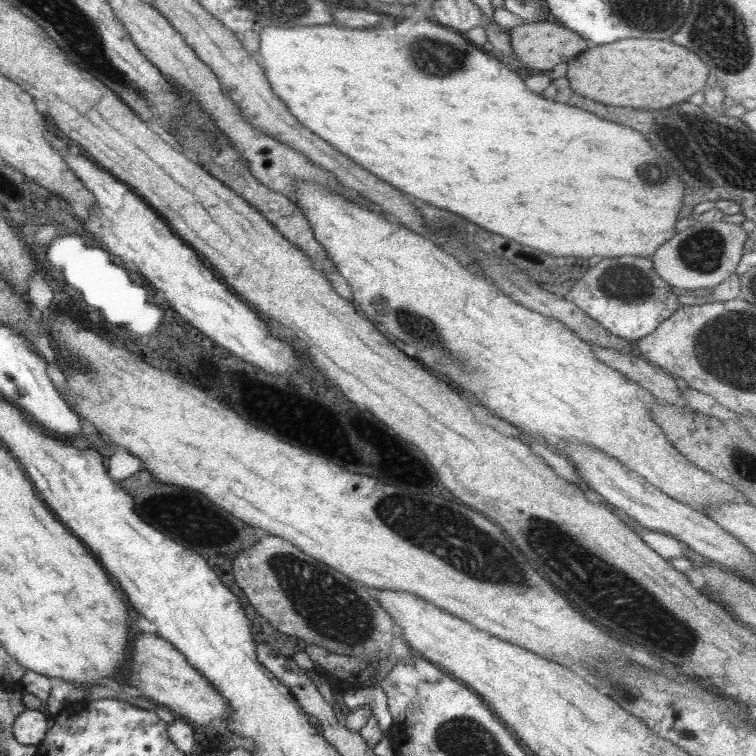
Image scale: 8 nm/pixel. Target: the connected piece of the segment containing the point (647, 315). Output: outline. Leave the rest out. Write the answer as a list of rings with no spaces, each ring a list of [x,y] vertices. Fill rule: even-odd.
[[[650,257],[602,258],[573,286],[575,288],[569,292],[571,296],[568,299],[577,308],[596,320],[609,334],[632,343],[651,334],[660,322],[681,306],[671,293],[669,284],[654,271]]]

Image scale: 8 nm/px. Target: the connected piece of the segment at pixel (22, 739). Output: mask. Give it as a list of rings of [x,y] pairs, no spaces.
[[[26,709],[12,724],[12,735],[18,744],[26,748],[39,745],[47,730],[46,716],[41,710]]]

